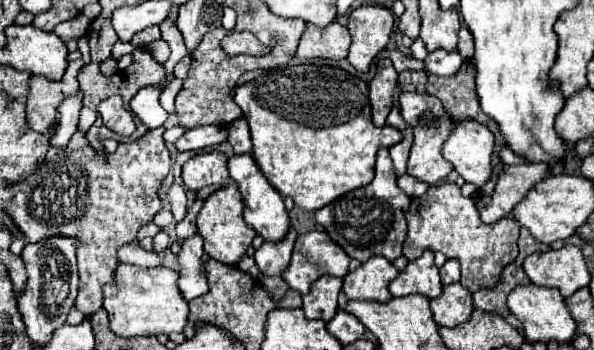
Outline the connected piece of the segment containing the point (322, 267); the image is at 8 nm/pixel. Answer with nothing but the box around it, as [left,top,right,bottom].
[282,232,348,296]

